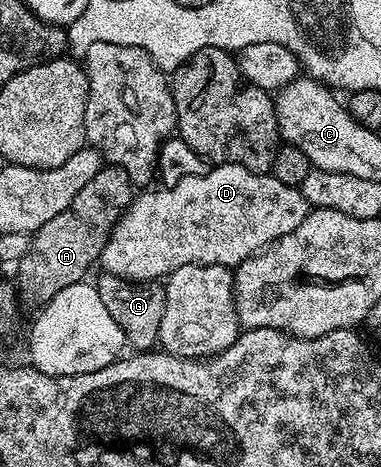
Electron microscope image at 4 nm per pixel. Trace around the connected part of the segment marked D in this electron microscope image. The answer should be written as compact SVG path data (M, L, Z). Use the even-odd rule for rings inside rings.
M218 163L204 175L185 175L177 184L155 189L147 188L136 193L113 228L98 261L106 273L128 278L131 282L150 282L166 279L177 268L185 268L189 264L234 268L255 253L267 249L281 236L293 232L311 211L298 187L285 185L270 173L253 173L243 165Z

